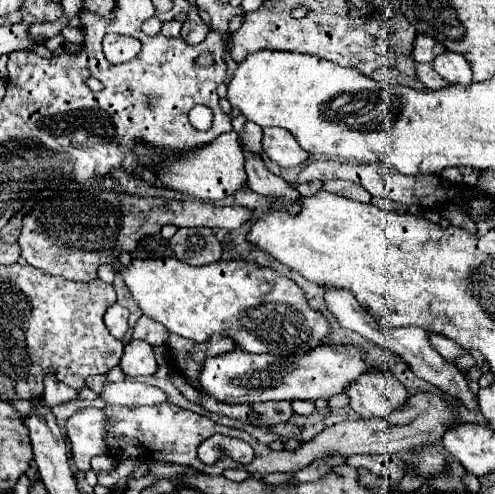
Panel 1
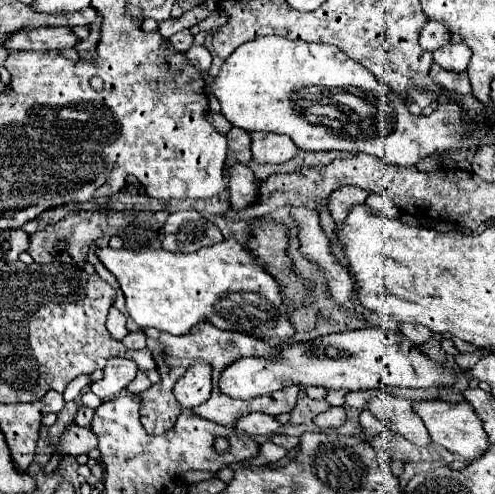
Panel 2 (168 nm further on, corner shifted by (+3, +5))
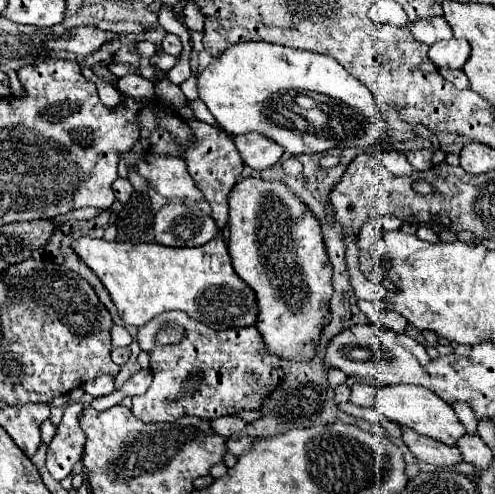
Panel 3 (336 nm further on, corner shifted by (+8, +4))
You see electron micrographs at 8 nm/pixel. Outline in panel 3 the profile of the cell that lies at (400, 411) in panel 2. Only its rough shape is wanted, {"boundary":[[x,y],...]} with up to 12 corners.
{"boundary":[[410,428],[402,440],[422,462],[440,468],[462,462],[456,446],[450,448]]}

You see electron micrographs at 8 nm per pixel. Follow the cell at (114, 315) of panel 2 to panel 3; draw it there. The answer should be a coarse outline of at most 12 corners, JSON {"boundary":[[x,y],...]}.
{"boundary":[[124,326],[112,328],[112,346],[130,346],[132,336]]}

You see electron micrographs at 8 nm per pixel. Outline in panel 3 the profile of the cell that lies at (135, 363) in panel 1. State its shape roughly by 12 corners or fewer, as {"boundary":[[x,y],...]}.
{"boundary":[[98,376],[82,386],[90,396],[112,394],[114,378]]}

